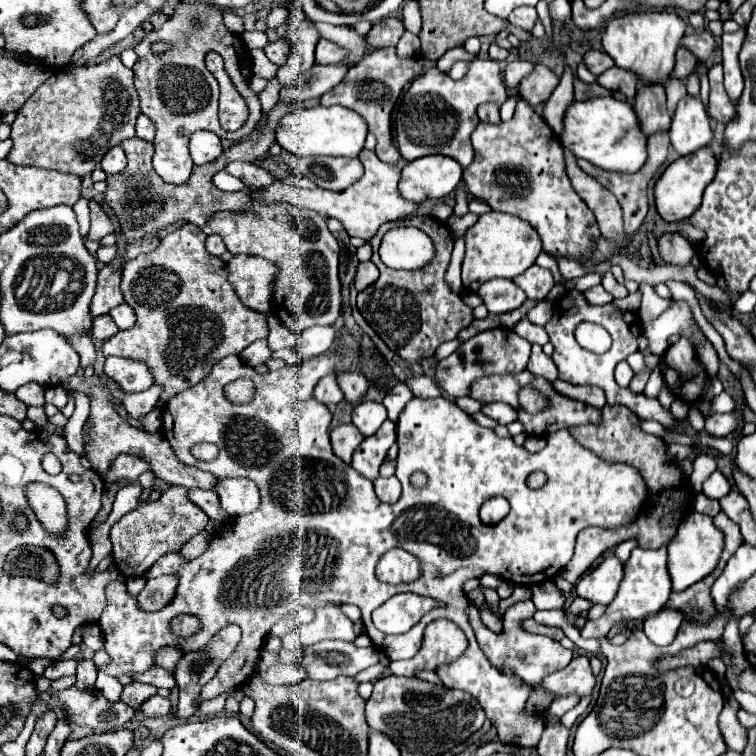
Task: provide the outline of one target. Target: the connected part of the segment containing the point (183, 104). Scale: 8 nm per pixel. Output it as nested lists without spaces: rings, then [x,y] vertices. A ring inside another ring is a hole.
[[[179,2],[175,8],[173,18],[169,18],[163,28],[153,30],[147,34],[143,42],[135,48],[139,60],[133,66],[135,72],[135,88],[141,98],[141,112],[149,116],[155,124],[155,156],[153,156],[153,168],[155,172],[173,184],[187,182],[193,170],[193,160],[189,156],[189,136],[195,130],[211,130],[219,134],[221,140],[233,140],[239,142],[247,138],[257,120],[261,118],[261,102],[259,98],[249,90],[249,78],[251,78],[251,58],[243,42],[231,34],[225,24],[223,16],[217,8],[207,4],[189,4]],[[151,44],[167,44],[167,52],[163,56],[151,54]],[[209,50],[215,50],[225,60],[225,70],[231,76],[235,88],[245,98],[249,109],[249,120],[245,126],[237,132],[227,132],[219,124],[219,84],[215,76],[205,68],[205,54]]]

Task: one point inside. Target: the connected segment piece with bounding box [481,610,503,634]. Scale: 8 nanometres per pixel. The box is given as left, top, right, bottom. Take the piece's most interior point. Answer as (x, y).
(489, 620)

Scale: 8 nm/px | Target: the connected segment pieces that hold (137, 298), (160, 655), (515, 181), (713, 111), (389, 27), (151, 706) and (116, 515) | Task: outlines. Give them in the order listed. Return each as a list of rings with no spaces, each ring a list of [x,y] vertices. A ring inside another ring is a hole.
[[[183,224],[179,230],[167,234],[157,250],[131,260],[123,268],[121,292],[125,296],[125,302],[135,310],[137,322],[133,328],[117,332],[111,340],[103,342],[105,356],[137,358],[149,364],[155,376],[155,384],[161,384],[165,388],[159,398],[161,406],[165,406],[167,400],[177,392],[199,384],[211,372],[215,362],[225,356],[239,356],[251,342],[267,338],[269,334],[265,316],[247,308],[239,296],[235,296],[235,291],[227,280],[227,264],[221,258],[209,254],[205,242],[207,234],[201,232],[199,226]]]
[[[161,648],[157,652],[157,656],[155,656],[155,664],[163,666],[169,672],[173,672],[175,664],[179,662],[179,658],[181,658],[181,652],[177,648]]]
[[[519,98],[511,120],[501,124],[481,122],[471,134],[475,160],[463,170],[467,192],[485,200],[493,210],[527,220],[541,236],[543,250],[567,258],[581,258],[599,238],[593,212],[573,190],[565,172],[565,152],[545,120]]]
[[[721,64],[709,68],[709,84],[711,84],[711,96],[709,96],[707,112],[713,120],[727,124],[735,116],[735,102],[731,102],[725,94]]]
[[[385,18],[377,24],[373,24],[373,28],[367,34],[367,42],[373,48],[387,48],[387,46],[397,46],[399,38],[403,36],[405,26],[399,18]]]
[[[155,694],[155,696],[151,696],[149,700],[145,700],[139,710],[141,710],[145,716],[153,716],[153,718],[157,718],[157,716],[167,716],[167,714],[171,712],[171,702],[169,702],[167,698],[161,698],[159,694]]]
[[[129,484],[129,486],[121,486],[117,496],[115,496],[115,502],[113,502],[113,510],[107,518],[107,522],[115,524],[123,514],[135,510],[139,504],[141,504],[141,492],[143,488],[139,484]]]

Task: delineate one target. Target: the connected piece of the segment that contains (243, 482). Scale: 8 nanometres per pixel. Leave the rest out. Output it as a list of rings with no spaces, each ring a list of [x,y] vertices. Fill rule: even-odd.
[[[223,478],[217,482],[215,490],[221,498],[223,510],[233,518],[253,512],[261,502],[257,484],[247,478]]]

